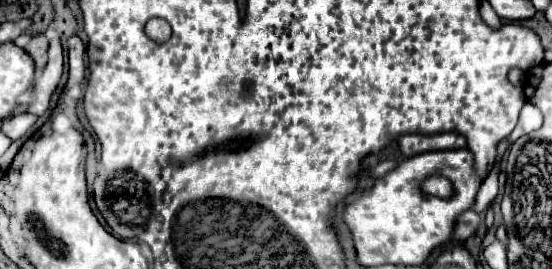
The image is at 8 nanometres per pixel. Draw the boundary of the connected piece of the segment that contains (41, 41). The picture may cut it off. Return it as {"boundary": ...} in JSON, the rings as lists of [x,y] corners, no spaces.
{"boundary":[[[38,34],[30,40],[30,44],[26,46],[26,52],[34,58],[36,70],[44,70],[46,62],[48,62],[48,38],[44,34]]]}

